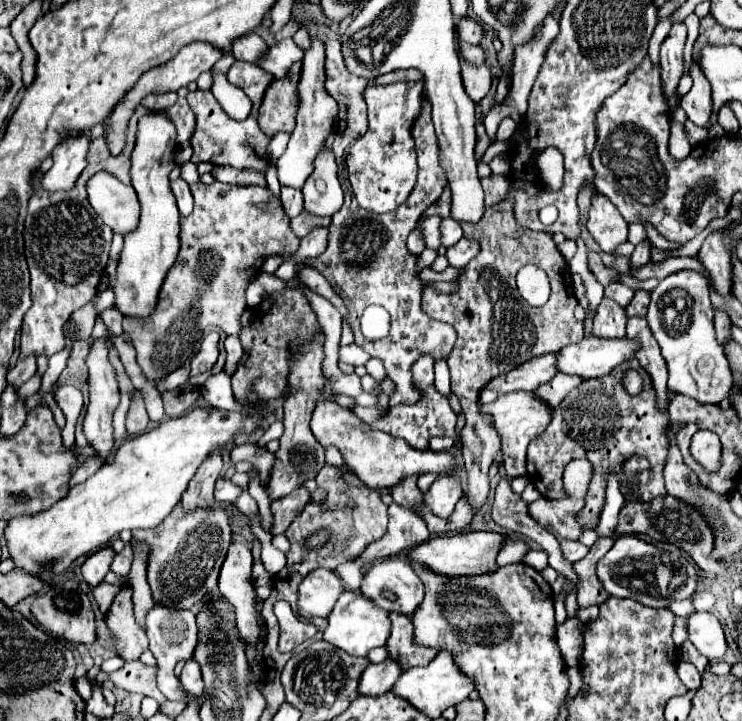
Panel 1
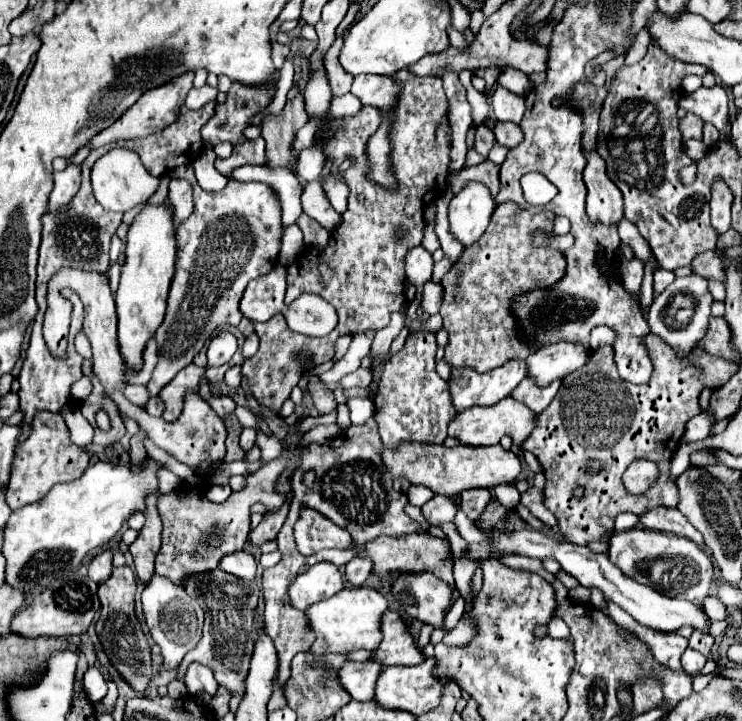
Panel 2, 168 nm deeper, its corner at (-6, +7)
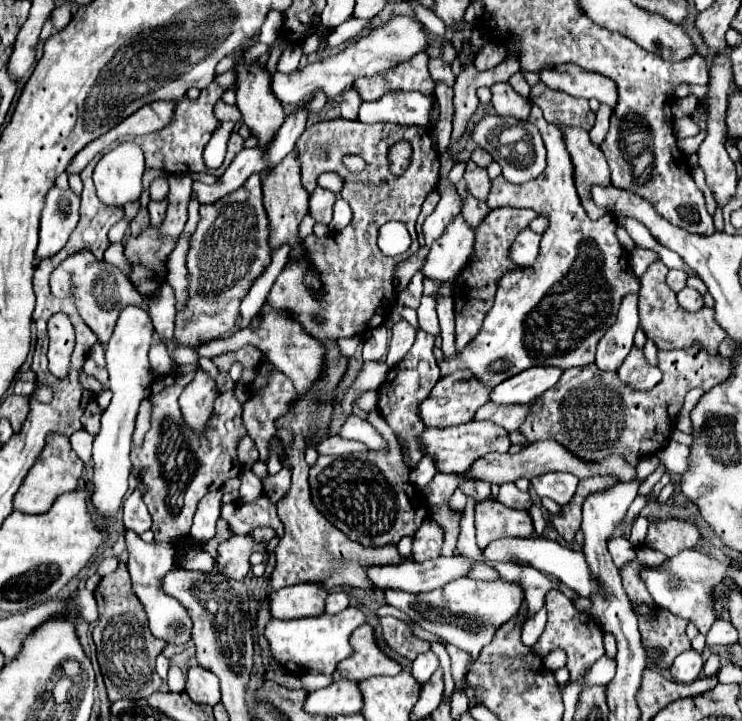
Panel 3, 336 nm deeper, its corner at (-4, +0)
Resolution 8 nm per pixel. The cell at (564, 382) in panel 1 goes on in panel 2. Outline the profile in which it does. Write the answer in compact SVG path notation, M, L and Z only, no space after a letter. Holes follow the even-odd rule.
M527 377L523 379L523 383L519 383L519 387L515 387L511 395L523 401L527 407L531 407L535 413L541 413L555 399L559 387L561 387L561 381L553 381L545 387L539 387L531 377Z

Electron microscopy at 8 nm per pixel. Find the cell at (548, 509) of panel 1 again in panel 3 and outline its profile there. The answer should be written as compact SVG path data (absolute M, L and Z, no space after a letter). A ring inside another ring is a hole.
M507 482L507 484L501 486L497 500L499 500L501 504L505 504L505 506L511 506L511 508L529 510L529 506L531 506L531 496L529 496L529 492L521 492L513 482Z

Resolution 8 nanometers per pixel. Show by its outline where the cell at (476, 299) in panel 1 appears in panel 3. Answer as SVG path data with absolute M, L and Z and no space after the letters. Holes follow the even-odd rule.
M497 208L491 210L483 224L475 232L475 254L477 258L471 260L465 270L457 276L453 298L455 298L455 348L463 350L471 340L473 334L481 328L481 322L485 320L485 314L493 306L493 294L497 292L497 278L505 270L517 268L515 262L509 262L509 246L513 244L515 236L529 226L529 222L537 214L533 210L519 210L519 208Z

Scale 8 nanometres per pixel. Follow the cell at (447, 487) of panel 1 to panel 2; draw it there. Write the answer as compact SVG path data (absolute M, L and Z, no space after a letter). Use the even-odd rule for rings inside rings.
M433 495L421 509L429 525L435 527L445 521L453 521L457 515L457 503L447 495Z

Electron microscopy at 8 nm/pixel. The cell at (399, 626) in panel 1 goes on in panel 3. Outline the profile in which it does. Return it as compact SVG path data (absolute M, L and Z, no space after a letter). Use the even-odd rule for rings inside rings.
M363 624L361 628L357 628L351 634L349 642L353 646L353 654L337 664L337 670L333 674L335 680L347 678L353 682L361 682L365 678L379 676L379 674L399 674L401 672L401 666L377 648L371 626Z

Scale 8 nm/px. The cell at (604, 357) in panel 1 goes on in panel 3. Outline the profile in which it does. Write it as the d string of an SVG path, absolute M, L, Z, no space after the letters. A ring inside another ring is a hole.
M533 366L529 370L523 370L515 378L509 378L495 386L489 394L489 400L495 406L511 406L511 404L529 404L533 398L549 390L557 384L561 378L561 370L545 368L545 366Z

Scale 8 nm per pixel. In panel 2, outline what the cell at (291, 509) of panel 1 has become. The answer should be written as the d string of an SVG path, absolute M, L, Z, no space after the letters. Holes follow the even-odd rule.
M283 503L277 511L265 513L263 521L249 535L251 543L261 545L261 543L265 543L269 539L275 539L277 533L279 533L279 529L281 529L281 525L283 525L283 521L285 521L285 517L287 517L287 511L289 511L289 503Z

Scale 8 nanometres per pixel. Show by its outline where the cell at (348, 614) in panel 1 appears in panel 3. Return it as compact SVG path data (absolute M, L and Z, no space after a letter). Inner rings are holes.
M345 608L339 614L321 614L317 618L299 620L269 620L265 626L265 640L269 644L275 662L295 674L333 674L337 664L353 654L349 646L349 634L365 622L365 614L359 608Z

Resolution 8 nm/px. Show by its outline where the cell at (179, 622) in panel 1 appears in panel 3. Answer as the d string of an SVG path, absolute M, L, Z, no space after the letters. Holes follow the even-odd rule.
M125 530L125 544L127 544L127 552L129 552L129 574L133 580L133 590L145 606L145 612L149 618L149 628L151 628L153 636L167 640L167 642L189 642L193 624L189 622L185 608L175 598L169 598L161 590L161 574L165 574L165 570L173 568L173 554L175 554L173 544L167 544L167 542L147 544L131 530Z

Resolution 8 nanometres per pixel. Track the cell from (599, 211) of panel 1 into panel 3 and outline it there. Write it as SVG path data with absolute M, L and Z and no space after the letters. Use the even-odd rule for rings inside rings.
M561 126L559 128L563 132L563 140L565 140L565 148L571 156L573 162L573 176L575 176L575 188L577 194L583 202L583 208L587 210L587 214L595 220L603 214L609 214L609 210L601 210L599 206L595 206L591 194L589 194L589 186L593 182L605 186L605 182L611 182L609 178L609 166L605 162L603 152L591 144L589 140L589 132L583 128L575 128L575 126Z

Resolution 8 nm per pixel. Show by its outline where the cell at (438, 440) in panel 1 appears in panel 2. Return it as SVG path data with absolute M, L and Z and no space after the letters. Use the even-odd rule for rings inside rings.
M511 395L497 401L495 405L489 405L489 407L469 407L465 411L461 411L449 425L448 434L451 437L457 437L461 443L465 445L497 445L501 441L501 437L509 435L513 439L513 445L515 447L523 447L523 443L527 441L527 437L533 433L537 425L537 413L531 411L525 403L513 399Z

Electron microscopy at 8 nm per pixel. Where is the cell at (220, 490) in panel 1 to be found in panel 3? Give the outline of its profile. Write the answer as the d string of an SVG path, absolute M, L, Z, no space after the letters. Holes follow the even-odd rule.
M221 490L207 492L197 504L197 512L191 526L195 542L199 544L209 542L215 536L215 524L219 520L219 512L221 512Z

